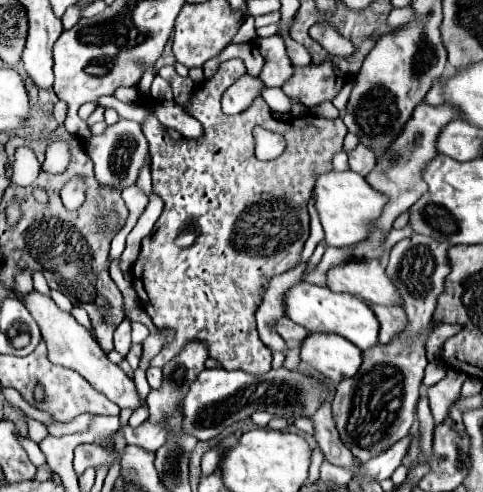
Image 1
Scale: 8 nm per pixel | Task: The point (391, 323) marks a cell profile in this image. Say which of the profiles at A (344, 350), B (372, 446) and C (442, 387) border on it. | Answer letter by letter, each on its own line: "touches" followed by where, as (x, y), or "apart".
A: apart
B: touches (390, 342)
C: apart

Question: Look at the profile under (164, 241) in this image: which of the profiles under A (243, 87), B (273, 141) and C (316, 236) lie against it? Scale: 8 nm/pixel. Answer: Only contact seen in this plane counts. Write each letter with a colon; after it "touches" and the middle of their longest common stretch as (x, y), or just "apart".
A: touches (224, 92)
B: touches (255, 142)
C: touches (309, 228)

